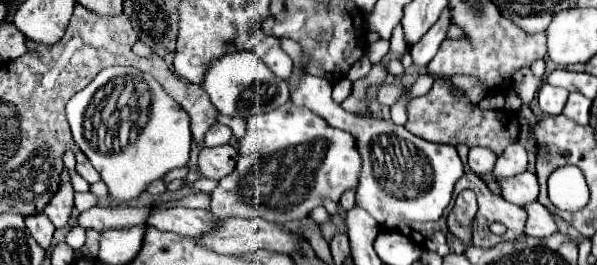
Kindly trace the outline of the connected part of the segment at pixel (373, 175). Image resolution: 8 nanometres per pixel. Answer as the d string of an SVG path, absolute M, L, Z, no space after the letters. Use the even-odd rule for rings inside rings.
M303 56L297 64L301 70L301 84L291 94L291 100L297 106L307 106L317 116L325 118L329 126L351 132L355 136L363 158L363 170L359 188L355 192L355 204L367 210L383 228L395 228L401 220L439 220L443 210L451 202L455 182L463 176L463 164L455 146L431 144L427 140L421 140L415 134L411 134L405 126L397 126L391 120L345 112L331 98L331 82L305 72L305 58L307 56Z

